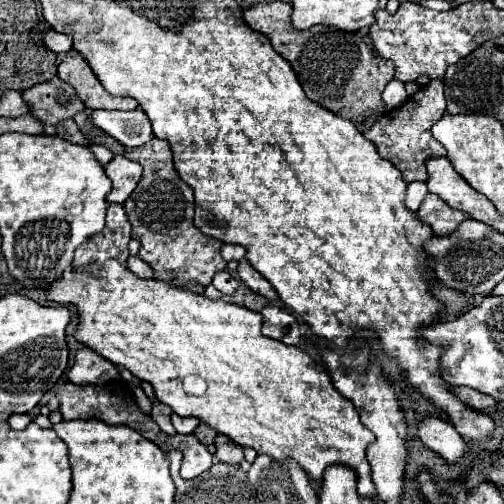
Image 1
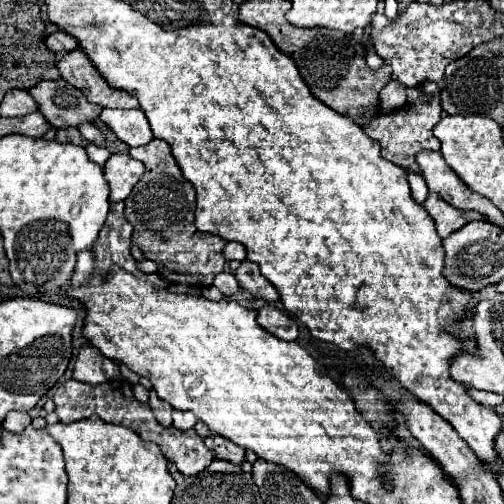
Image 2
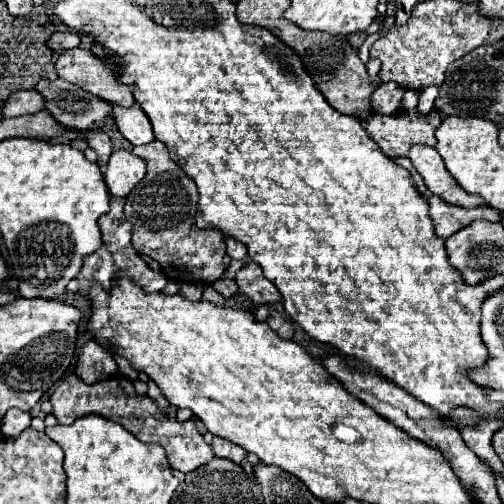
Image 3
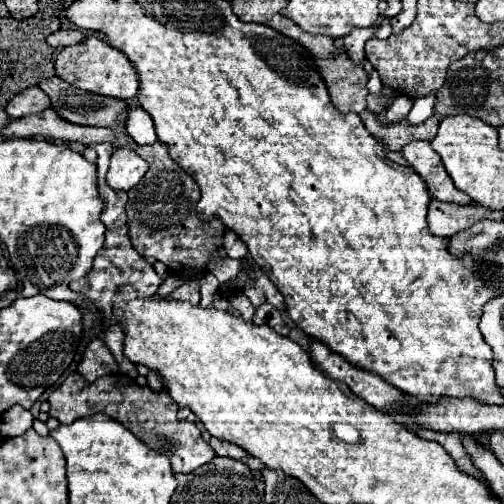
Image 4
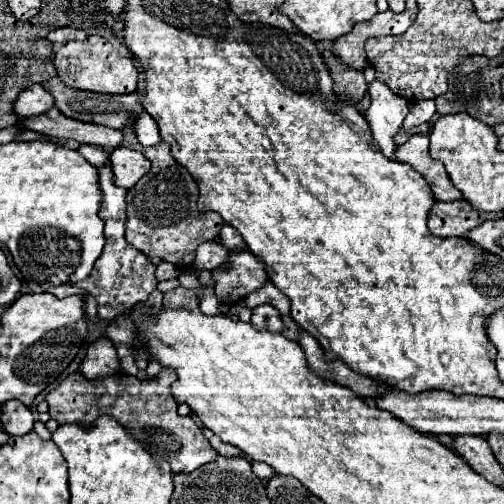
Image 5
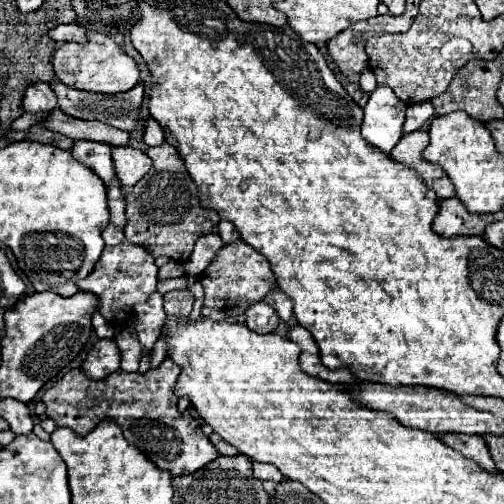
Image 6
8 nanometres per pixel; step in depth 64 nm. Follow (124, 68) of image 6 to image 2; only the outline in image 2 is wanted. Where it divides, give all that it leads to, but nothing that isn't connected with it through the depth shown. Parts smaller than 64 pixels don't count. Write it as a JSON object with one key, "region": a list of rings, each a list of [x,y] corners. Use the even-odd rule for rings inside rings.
{"region":[[[80,48],[66,52],[60,58],[58,70],[66,82],[72,82],[72,86],[80,88],[84,96],[94,104],[100,104],[104,108],[136,108],[138,106],[138,100],[132,94],[110,88],[104,76],[100,76],[98,68]]]}

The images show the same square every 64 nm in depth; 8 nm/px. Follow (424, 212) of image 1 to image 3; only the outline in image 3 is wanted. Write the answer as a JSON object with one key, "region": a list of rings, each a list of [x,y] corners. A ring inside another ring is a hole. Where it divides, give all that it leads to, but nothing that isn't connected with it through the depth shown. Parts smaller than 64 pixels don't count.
{"region":[[[430,196],[428,204],[430,204],[430,218],[434,222],[434,232],[440,238],[448,238],[456,234],[458,230],[466,228],[474,220],[490,220],[490,222],[502,220],[502,212],[488,206],[476,206],[472,210],[466,210],[466,208],[448,204],[438,196]]]}

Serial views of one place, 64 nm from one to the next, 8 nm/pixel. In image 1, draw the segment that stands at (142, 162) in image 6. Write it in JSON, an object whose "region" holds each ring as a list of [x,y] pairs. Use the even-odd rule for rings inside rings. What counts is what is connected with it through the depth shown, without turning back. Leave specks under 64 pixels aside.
{"region":[[[114,156],[106,164],[106,176],[112,180],[112,190],[108,194],[108,202],[124,204],[140,180],[142,168],[140,168],[140,164],[128,160],[126,156]]]}

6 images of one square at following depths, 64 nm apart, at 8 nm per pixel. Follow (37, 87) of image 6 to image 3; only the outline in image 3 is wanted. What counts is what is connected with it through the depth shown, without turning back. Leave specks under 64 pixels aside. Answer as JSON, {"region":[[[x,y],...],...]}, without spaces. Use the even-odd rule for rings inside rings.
{"region":[[[20,90],[10,94],[8,102],[2,108],[4,118],[12,118],[12,116],[26,116],[26,114],[36,114],[44,110],[44,98],[40,96],[40,92],[32,90]]]}

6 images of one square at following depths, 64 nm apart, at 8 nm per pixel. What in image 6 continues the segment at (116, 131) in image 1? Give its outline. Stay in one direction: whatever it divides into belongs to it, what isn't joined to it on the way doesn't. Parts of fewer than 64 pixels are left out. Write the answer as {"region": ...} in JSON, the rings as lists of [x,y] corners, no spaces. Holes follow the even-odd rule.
{"region":[[[148,118],[148,122],[146,122],[144,142],[146,142],[148,146],[160,146],[160,144],[164,142],[164,132],[162,132],[160,124],[156,124],[154,118]]]}

